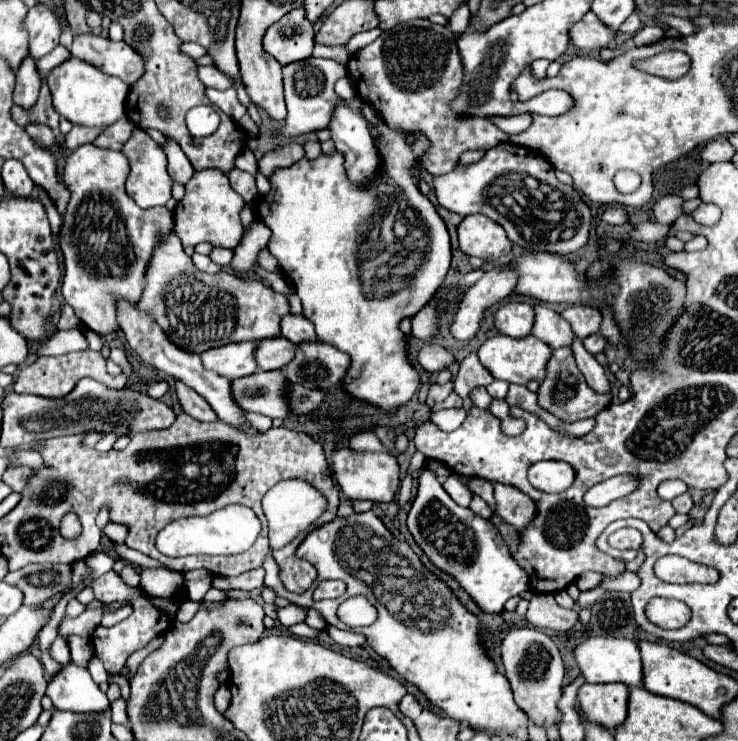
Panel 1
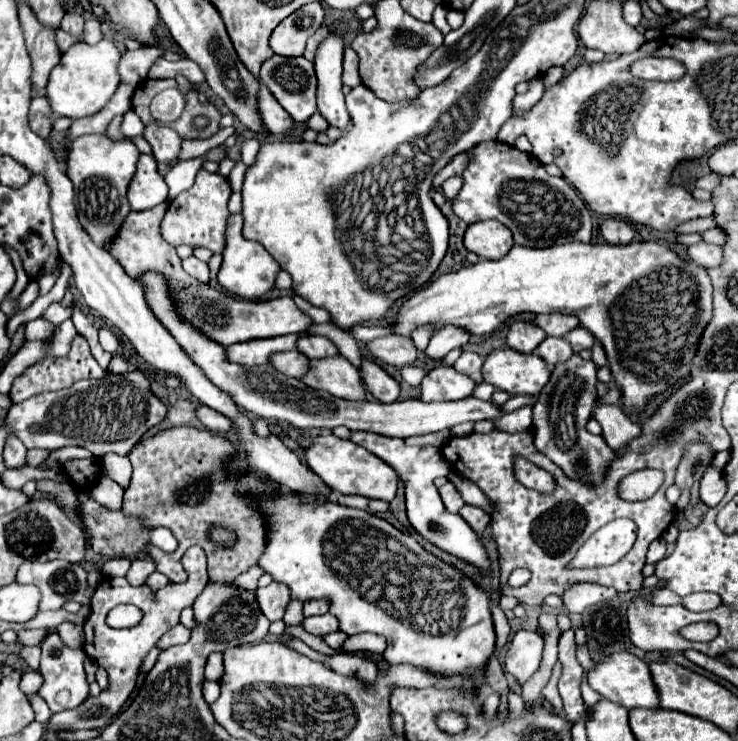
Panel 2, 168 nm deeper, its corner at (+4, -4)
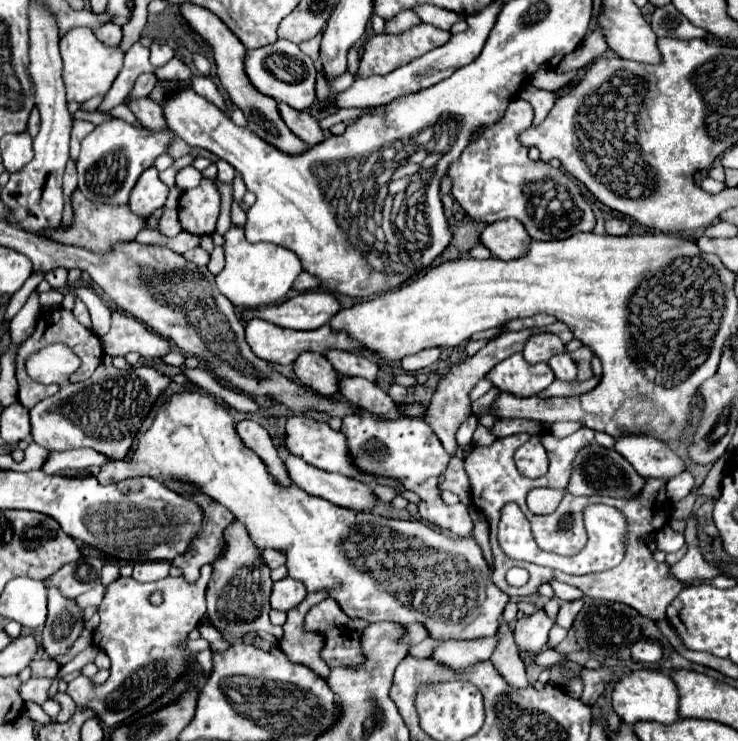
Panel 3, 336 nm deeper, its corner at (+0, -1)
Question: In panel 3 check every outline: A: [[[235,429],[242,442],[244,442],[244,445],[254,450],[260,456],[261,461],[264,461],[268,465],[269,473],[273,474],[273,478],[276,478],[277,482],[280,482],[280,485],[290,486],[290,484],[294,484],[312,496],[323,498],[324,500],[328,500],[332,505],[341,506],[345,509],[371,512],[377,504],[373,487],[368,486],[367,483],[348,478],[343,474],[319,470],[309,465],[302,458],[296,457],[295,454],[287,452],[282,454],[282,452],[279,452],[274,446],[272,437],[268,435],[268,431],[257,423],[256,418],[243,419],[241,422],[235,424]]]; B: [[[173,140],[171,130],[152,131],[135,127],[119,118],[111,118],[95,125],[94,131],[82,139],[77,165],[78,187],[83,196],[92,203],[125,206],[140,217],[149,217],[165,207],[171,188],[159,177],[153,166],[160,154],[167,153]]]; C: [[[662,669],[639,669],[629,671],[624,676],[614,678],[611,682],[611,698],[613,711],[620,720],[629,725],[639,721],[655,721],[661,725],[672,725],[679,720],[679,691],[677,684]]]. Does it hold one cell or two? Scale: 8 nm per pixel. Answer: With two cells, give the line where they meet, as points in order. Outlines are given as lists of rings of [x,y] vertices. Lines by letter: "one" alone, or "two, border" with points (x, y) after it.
A: two, border (283, 454), (282, 461), (286, 473), (293, 483)
B: two, border (152, 166), (148, 167), (135, 181), (130, 190), (127, 204)
C: one

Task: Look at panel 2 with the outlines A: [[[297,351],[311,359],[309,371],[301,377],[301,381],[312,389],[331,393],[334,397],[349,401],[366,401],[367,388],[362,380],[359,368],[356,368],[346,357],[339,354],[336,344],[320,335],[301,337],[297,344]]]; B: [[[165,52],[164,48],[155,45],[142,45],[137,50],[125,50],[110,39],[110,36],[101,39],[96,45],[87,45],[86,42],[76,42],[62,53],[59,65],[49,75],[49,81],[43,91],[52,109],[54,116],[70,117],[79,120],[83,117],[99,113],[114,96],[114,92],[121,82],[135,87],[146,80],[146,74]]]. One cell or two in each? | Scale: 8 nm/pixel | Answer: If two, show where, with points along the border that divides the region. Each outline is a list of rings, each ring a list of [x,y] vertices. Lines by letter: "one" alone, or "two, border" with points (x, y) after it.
A: two, border (338, 354), (336, 353), (333, 356), (326, 356), (324, 358), (313, 358), (311, 360)
B: two, border (122, 49), (118, 63), (118, 73), (121, 81)

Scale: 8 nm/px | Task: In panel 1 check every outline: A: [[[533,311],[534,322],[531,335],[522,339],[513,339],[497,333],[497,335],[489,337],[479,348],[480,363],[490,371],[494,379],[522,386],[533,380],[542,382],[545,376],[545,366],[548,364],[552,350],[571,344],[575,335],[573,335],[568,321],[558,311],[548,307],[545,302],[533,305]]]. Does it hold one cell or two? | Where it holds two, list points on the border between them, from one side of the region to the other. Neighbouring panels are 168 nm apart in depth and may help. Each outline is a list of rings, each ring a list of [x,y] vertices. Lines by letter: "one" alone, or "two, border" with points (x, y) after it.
A: two, border (531, 335), (544, 340), (553, 349)

